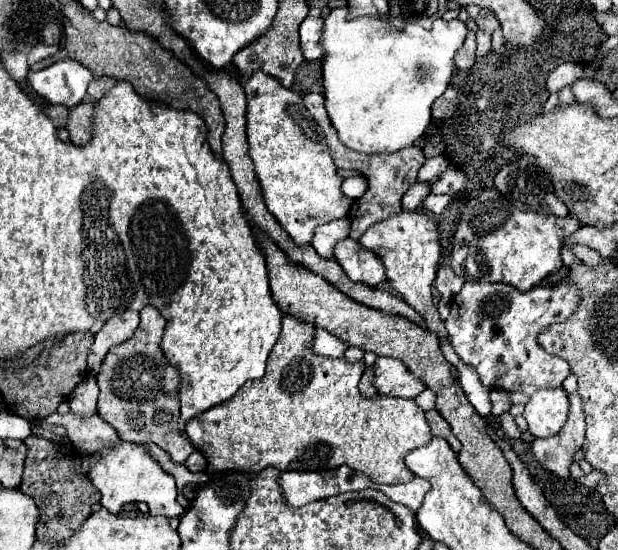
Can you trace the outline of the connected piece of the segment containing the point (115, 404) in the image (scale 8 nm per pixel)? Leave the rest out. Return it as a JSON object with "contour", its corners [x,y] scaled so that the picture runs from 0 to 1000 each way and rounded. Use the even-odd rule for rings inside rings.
{"contour":[[[233,556],[227,564],[227,593],[217,611],[191,629],[184,629],[155,684],[162,702],[159,753],[178,775],[184,775],[197,800],[204,804],[249,804],[256,807],[278,840],[298,844],[298,836],[314,822],[311,804],[294,793],[288,778],[288,705],[291,680],[262,644],[259,615],[265,607],[269,582],[249,556]]]}

